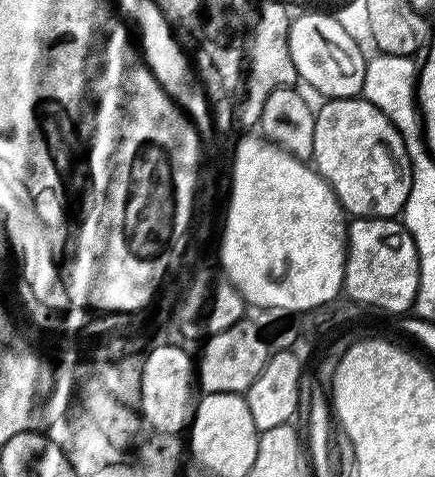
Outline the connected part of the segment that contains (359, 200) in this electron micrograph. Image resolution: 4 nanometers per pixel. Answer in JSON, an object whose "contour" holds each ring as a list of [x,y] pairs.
{"contour":[[[354,97],[351,99],[325,99],[322,107],[318,106],[315,111],[315,149],[311,158],[312,166],[328,181],[329,187],[337,195],[337,200],[341,202],[341,209],[346,216],[359,219],[391,219],[400,216],[405,209],[407,193],[411,193],[411,161],[405,148],[405,142],[400,133],[395,129],[392,121],[381,112],[375,105],[371,105],[363,97]]]}

